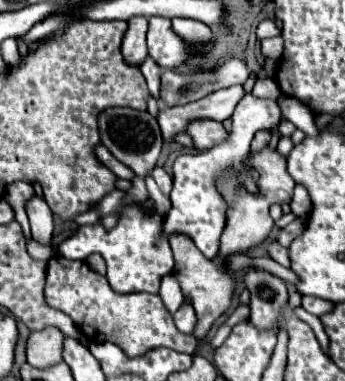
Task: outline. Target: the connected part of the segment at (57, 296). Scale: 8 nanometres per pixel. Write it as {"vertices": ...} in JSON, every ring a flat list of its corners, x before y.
{"vertices":[[54,255,48,261,46,277,46,303,68,317,86,333,90,341,110,341,124,349,126,355,138,357,154,347,168,347,178,353,194,355,198,341,194,335,184,335,176,329,172,315,164,307,162,299,152,293,120,295,112,291,104,275,96,275,84,261,72,261]]}

